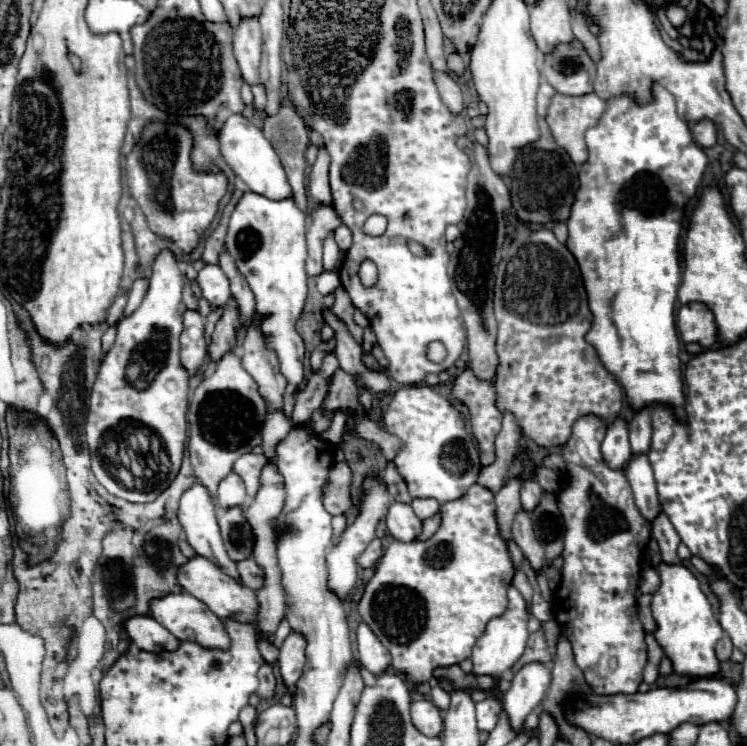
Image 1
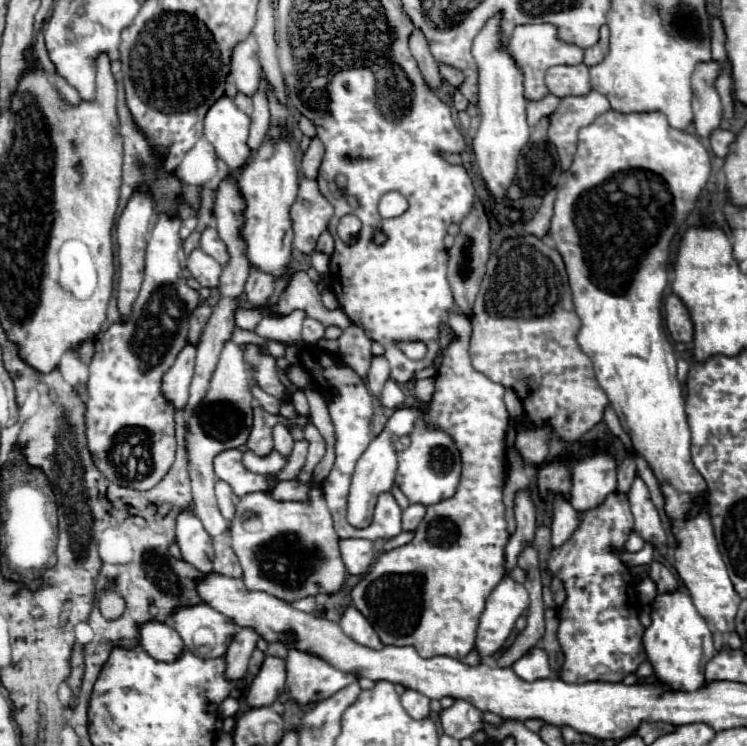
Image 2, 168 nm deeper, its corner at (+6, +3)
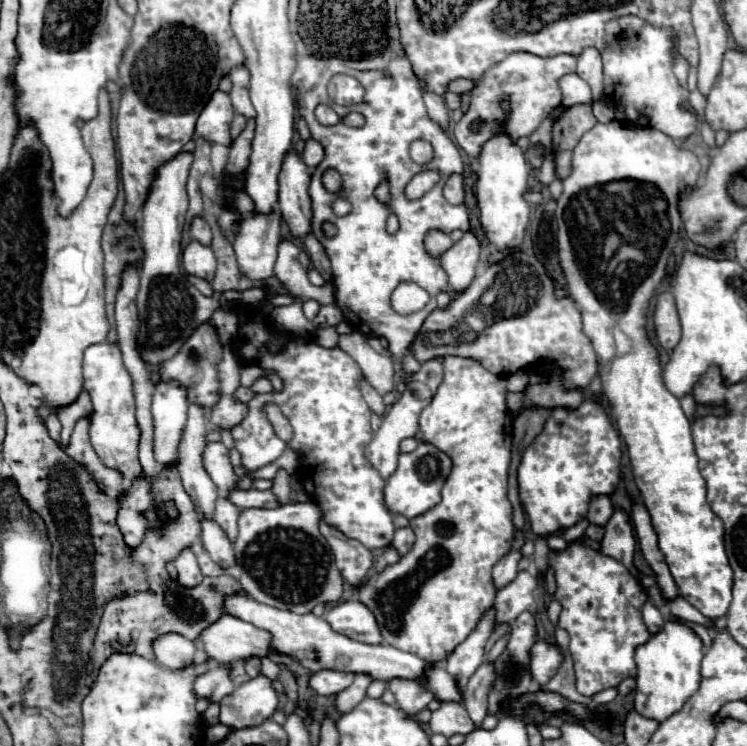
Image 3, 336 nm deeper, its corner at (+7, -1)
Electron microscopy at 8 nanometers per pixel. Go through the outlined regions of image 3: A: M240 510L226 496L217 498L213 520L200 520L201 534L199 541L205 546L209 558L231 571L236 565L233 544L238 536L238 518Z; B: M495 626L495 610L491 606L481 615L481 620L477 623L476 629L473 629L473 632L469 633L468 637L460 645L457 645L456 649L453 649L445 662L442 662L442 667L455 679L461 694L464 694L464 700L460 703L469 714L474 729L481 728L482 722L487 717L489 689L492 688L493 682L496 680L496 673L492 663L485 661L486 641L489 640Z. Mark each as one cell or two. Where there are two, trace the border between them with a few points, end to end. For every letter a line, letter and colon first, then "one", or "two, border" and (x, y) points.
A: two, border (213, 519), (223, 532), (232, 544)
B: two, border (485, 661), (468, 678), (463, 689), (464, 693)

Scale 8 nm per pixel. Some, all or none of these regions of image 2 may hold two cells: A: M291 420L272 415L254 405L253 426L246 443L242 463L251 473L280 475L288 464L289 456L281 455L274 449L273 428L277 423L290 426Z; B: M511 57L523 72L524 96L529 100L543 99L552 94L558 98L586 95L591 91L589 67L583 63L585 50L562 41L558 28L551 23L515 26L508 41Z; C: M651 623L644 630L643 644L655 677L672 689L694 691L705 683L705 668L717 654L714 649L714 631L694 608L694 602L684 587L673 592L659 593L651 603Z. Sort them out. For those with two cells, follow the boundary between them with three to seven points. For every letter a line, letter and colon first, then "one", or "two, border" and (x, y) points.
A: two, border (274, 449), (266, 455), (247, 452)
B: two, border (582, 63), (555, 64), (550, 66), (545, 71), (544, 76), (544, 82), (549, 93)
C: one

